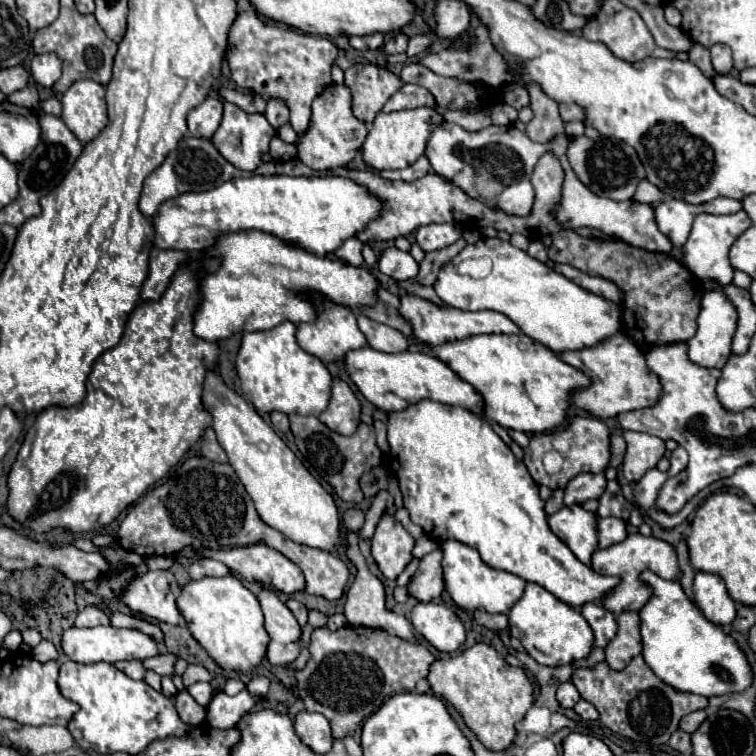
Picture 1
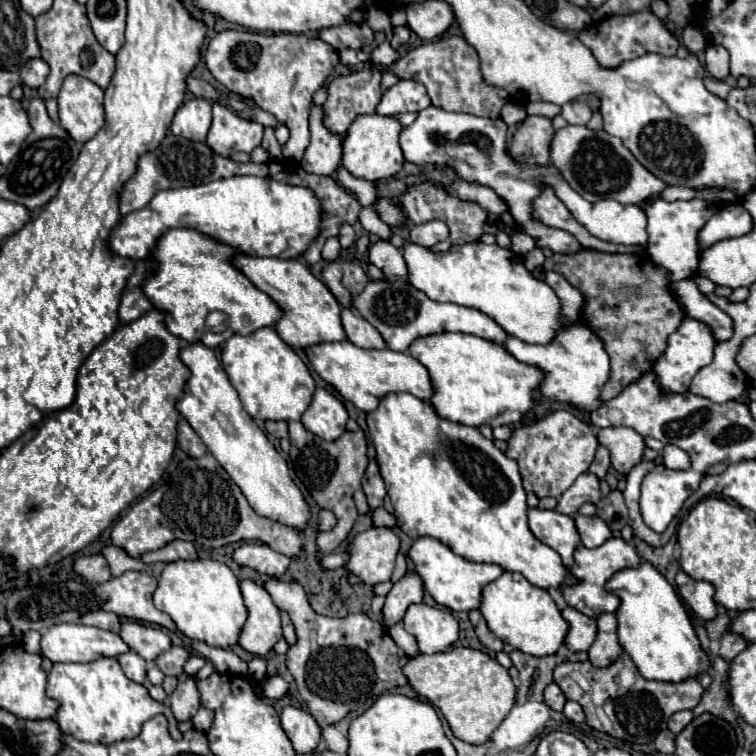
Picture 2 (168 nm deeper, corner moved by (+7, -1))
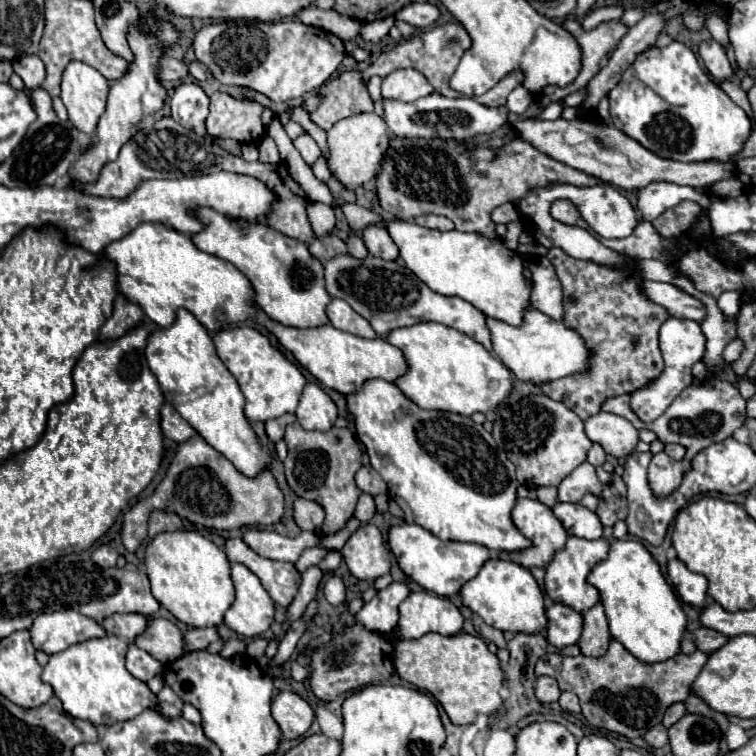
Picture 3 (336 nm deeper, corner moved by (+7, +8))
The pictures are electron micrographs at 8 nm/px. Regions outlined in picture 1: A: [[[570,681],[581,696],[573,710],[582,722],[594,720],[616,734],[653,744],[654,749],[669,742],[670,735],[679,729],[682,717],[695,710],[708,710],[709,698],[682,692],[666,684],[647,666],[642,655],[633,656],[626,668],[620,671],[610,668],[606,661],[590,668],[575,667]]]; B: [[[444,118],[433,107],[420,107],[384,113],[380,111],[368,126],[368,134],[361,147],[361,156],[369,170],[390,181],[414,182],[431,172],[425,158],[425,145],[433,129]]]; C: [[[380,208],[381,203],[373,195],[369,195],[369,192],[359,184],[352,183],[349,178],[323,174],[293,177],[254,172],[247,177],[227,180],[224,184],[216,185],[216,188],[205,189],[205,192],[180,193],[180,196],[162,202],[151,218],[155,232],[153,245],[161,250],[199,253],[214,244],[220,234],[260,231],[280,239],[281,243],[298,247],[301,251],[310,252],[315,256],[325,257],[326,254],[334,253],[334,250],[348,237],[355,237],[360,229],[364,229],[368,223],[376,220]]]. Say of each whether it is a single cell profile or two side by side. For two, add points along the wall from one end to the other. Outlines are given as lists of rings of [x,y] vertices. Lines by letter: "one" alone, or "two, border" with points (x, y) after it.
A: two, border (581, 699), (586, 699), (594, 706), (598, 714), (598, 722)
B: two, border (423, 155), (420, 155), (405, 167), (381, 169), (378, 172)
C: one

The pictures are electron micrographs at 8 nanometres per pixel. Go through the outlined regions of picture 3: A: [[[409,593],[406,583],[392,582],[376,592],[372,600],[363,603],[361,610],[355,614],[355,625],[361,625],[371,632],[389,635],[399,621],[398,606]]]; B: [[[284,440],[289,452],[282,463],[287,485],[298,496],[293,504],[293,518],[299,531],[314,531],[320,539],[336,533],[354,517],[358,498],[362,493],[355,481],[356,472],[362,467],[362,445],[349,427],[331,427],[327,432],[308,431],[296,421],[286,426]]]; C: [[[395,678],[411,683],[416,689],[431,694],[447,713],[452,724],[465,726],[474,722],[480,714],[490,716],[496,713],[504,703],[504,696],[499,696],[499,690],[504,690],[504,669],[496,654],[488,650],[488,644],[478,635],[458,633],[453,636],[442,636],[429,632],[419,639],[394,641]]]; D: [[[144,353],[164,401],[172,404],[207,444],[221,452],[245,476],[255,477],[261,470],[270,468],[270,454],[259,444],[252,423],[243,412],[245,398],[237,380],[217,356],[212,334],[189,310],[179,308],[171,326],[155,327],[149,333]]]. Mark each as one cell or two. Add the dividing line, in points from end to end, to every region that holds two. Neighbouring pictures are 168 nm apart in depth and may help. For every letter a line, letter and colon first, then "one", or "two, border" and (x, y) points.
A: one
B: two, border (297, 497), (304, 497), (314, 501), (324, 511), (320, 525), (313, 530)
C: one
D: one

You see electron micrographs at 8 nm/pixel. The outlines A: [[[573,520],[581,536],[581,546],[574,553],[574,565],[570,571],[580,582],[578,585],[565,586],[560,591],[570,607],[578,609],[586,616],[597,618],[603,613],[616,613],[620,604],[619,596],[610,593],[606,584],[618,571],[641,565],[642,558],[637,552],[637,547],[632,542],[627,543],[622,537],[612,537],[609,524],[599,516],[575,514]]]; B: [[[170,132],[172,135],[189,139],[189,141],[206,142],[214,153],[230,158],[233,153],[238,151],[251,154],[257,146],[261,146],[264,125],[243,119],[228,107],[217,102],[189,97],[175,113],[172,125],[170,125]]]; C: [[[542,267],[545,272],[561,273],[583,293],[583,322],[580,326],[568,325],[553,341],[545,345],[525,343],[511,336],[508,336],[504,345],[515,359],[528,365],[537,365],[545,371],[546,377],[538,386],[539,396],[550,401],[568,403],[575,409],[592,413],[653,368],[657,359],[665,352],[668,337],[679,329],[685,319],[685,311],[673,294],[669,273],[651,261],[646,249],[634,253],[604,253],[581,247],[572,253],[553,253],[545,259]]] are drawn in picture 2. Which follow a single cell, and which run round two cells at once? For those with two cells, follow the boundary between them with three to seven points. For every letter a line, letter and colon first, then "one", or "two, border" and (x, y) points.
A: two, border (611, 538), (594, 547), (581, 546)
B: two, border (212, 102), (211, 121), (205, 137), (206, 141)
C: two, border (582, 322), (598, 336), (609, 357), (609, 375), (600, 393), (600, 397), (604, 401)

